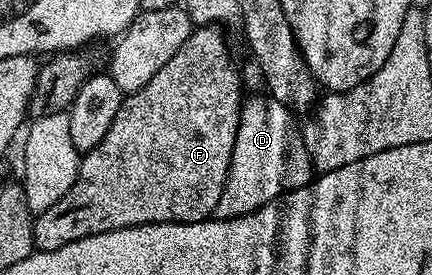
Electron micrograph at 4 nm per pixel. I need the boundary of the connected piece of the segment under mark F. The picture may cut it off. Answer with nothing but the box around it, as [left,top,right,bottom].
[34,27,244,251]

